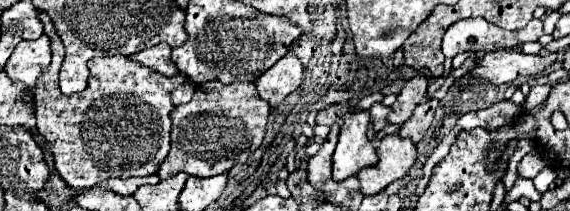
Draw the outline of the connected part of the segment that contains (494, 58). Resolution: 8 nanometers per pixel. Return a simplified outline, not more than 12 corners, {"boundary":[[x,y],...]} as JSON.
{"boundary":[[518,49],[486,53],[474,75],[494,85],[536,77],[554,65]]}

